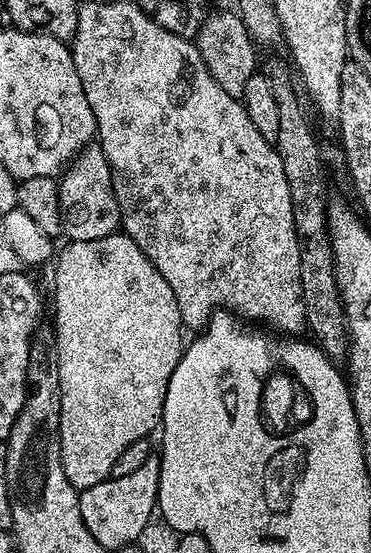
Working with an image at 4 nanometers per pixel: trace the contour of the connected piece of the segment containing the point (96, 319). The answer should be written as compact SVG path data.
M115 233L108 237L100 237L96 241L70 241L65 245L67 247L63 251L61 248L57 252L56 261L58 259L58 264L54 267L54 339L52 338L52 343L58 356L60 393L62 394L60 425L58 426L60 457L68 481L72 481L72 485L81 493L88 490L92 485L100 485L106 479L111 478L113 466L116 465L116 461L120 459L121 454L137 439L147 438L153 427L155 430L159 426L168 381L172 377L176 365L182 360L184 328L180 317L180 309L176 305L176 293L172 293L168 281L164 281L164 277L160 277L156 265L152 265L152 261L148 261L148 257L140 249L140 245L136 245L136 241L132 241L126 234Z

